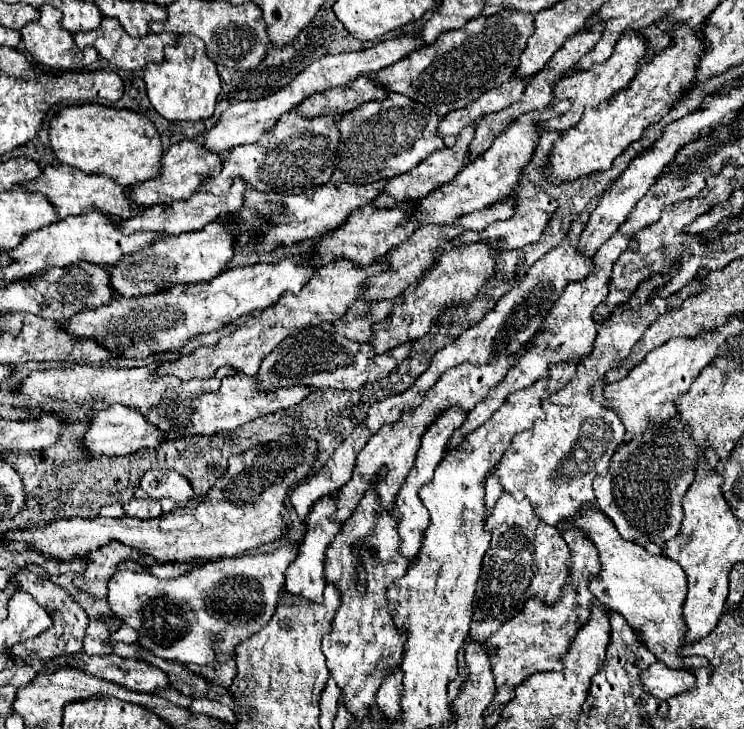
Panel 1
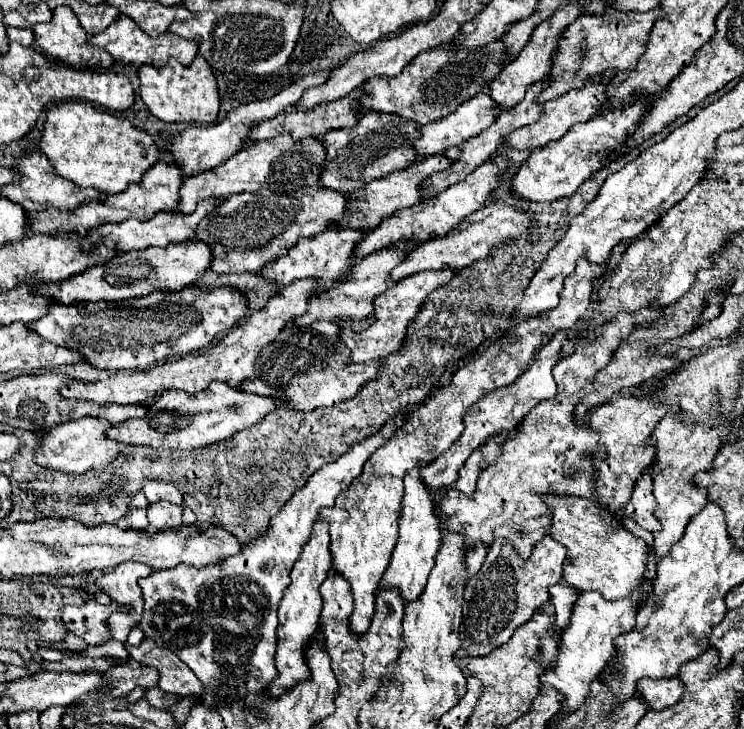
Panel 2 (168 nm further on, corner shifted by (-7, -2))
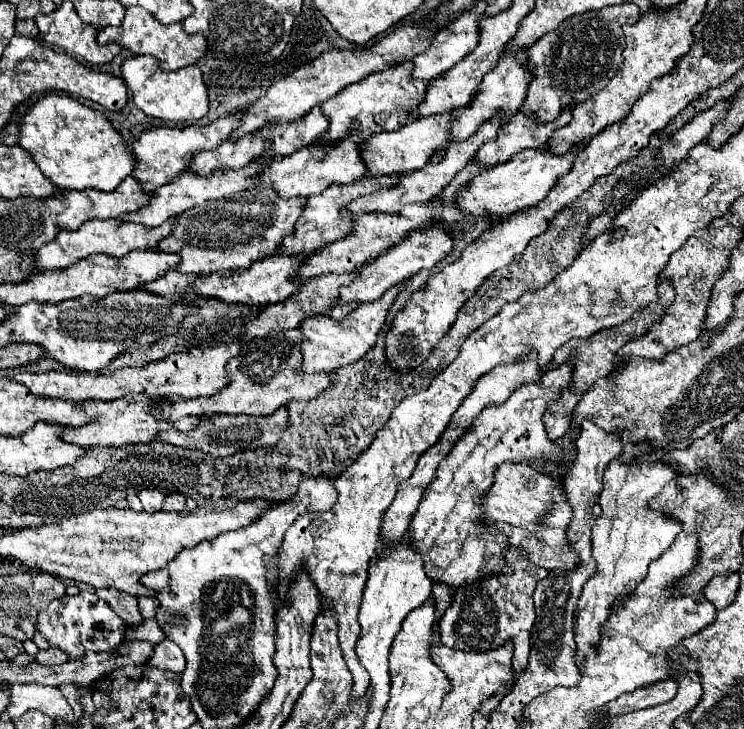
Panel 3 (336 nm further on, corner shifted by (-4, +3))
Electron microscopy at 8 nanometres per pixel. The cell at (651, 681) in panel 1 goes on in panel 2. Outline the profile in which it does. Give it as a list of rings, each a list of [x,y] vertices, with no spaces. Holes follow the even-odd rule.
[[[643,677],[637,683],[637,693],[643,695],[643,699],[651,705],[651,709],[665,709],[675,705],[683,693],[683,681],[679,677],[675,679],[651,679],[651,677]]]

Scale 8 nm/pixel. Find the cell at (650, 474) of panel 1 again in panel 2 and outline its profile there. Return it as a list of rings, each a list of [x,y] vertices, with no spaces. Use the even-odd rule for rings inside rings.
[[[641,475],[635,481],[631,499],[623,507],[623,517],[633,519],[645,531],[659,531],[661,523],[655,519],[655,495],[651,495],[651,475]]]

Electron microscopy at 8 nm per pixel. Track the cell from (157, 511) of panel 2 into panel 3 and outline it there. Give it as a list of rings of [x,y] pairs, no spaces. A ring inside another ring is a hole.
[[[168,494],[164,500],[164,510],[182,512],[186,508],[186,498],[182,494]]]

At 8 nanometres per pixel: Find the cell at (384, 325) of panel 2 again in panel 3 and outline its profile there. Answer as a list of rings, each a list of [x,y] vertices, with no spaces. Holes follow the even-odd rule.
[[[404,284],[392,286],[388,292],[384,292],[382,298],[368,302],[368,304],[360,304],[356,310],[352,310],[344,320],[334,320],[330,316],[312,316],[312,318],[304,318],[304,322],[300,324],[300,332],[302,332],[302,342],[300,342],[300,352],[302,352],[302,366],[300,372],[334,372],[336,368],[342,368],[350,362],[356,362],[364,356],[364,352],[368,352],[376,338],[380,328],[384,326],[386,314],[390,304],[394,302],[396,294],[402,290]]]

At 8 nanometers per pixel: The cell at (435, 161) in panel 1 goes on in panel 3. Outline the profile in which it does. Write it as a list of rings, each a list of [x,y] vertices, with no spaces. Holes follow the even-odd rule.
[[[378,176],[378,178],[362,178],[362,180],[356,180],[352,184],[332,184],[322,194],[310,196],[304,204],[304,212],[296,220],[294,234],[288,234],[288,238],[284,238],[284,242],[280,242],[280,250],[276,250],[276,254],[300,256],[302,252],[304,254],[314,252],[330,242],[336,242],[336,240],[348,236],[352,232],[354,220],[352,220],[352,214],[342,214],[342,206],[350,204],[352,200],[356,200],[360,196],[368,196],[384,186],[394,186],[394,182],[398,182],[398,178],[400,176]]]

